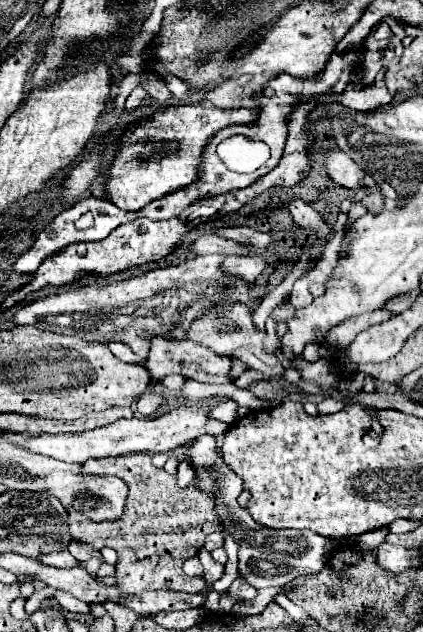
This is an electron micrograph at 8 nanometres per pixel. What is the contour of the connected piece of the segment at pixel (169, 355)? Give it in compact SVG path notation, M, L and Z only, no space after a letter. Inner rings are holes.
M166 335L150 337L150 359L146 361L146 367L154 381L160 381L162 377L170 373L178 373L178 375L184 375L188 379L196 379L202 383L228 383L230 365L232 361L228 357L220 357L190 339L172 339ZM180 363L186 363L186 367L180 367Z

